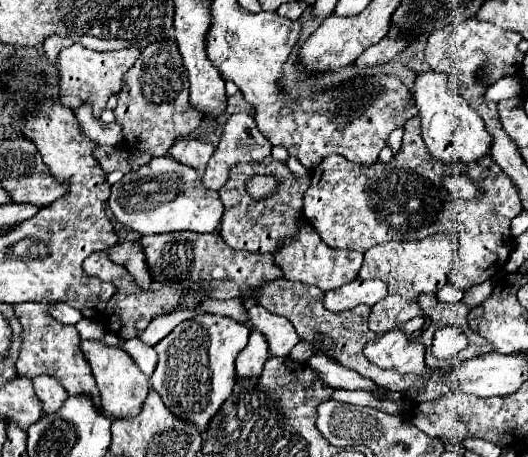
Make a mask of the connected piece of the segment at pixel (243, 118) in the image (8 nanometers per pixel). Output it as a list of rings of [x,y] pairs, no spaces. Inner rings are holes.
[[[237,113],[233,117],[229,117],[225,129],[223,129],[223,135],[221,135],[221,141],[211,157],[211,161],[207,163],[207,169],[201,177],[201,183],[211,189],[211,191],[219,191],[223,187],[223,183],[227,183],[229,179],[229,171],[235,163],[251,163],[251,161],[263,161],[265,157],[271,155],[271,143],[263,137],[263,133],[257,129],[257,123],[251,115],[247,113]]]

